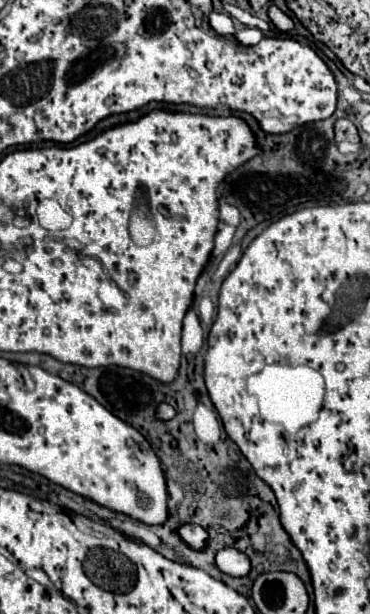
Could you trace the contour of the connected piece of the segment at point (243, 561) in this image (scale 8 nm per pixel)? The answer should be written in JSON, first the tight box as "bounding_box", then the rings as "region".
{"bounding_box":[215,547,250,577],"region":[[[225,547],[218,551],[215,562],[221,571],[232,575],[232,577],[242,577],[242,575],[246,575],[250,571],[248,557],[234,547]]]}

